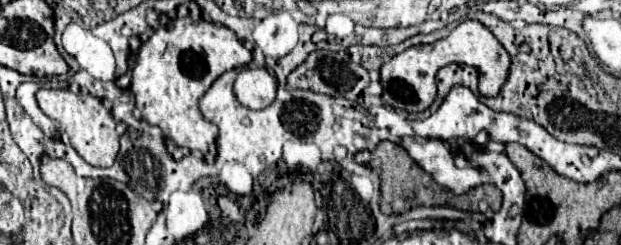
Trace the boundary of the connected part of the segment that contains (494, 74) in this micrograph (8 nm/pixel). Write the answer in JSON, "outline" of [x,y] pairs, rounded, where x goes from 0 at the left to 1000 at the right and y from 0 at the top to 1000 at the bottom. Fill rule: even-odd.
{"outline":[[[750,82],[738,98],[718,155],[699,180],[663,188],[647,220],[638,220],[631,245],[625,245],[612,286],[612,335],[618,351],[615,416],[631,441],[657,457],[686,449],[704,392],[702,294],[715,278],[718,253],[767,261],[770,359],[776,392],[799,392],[805,376],[808,343],[818,318],[818,269],[821,269],[818,212],[805,188],[805,171],[799,171],[792,131],[767,82]]]}

